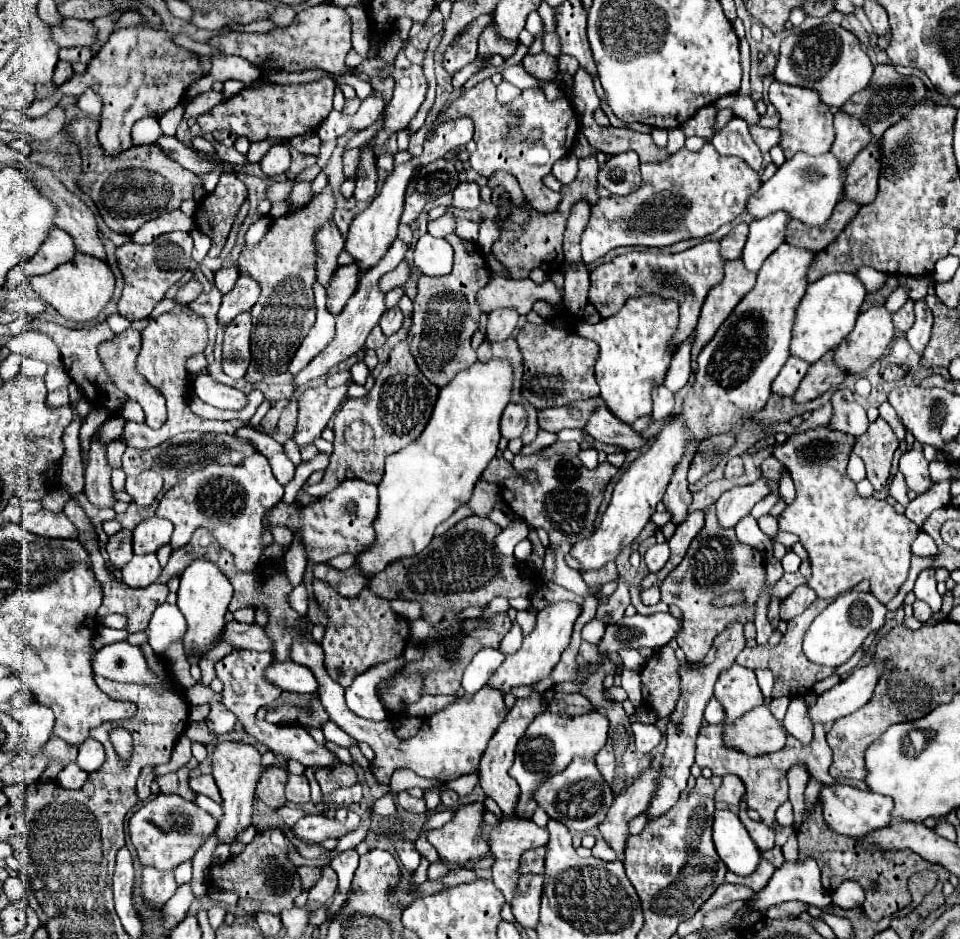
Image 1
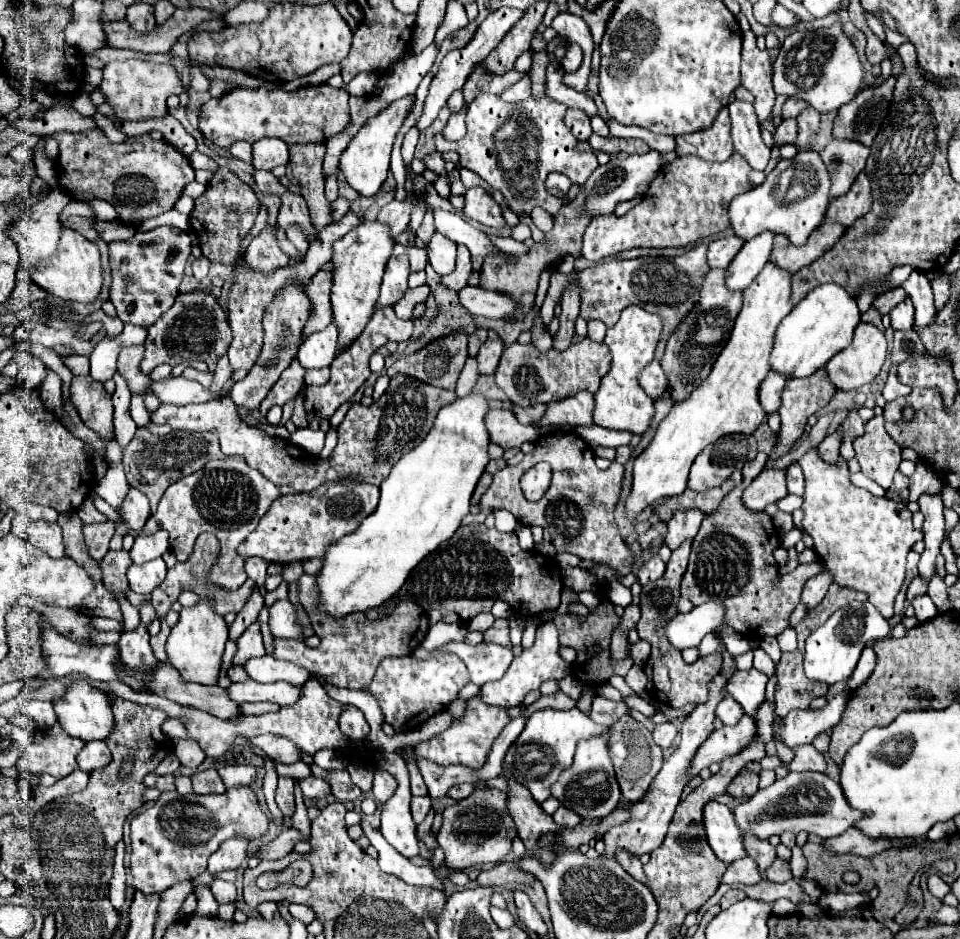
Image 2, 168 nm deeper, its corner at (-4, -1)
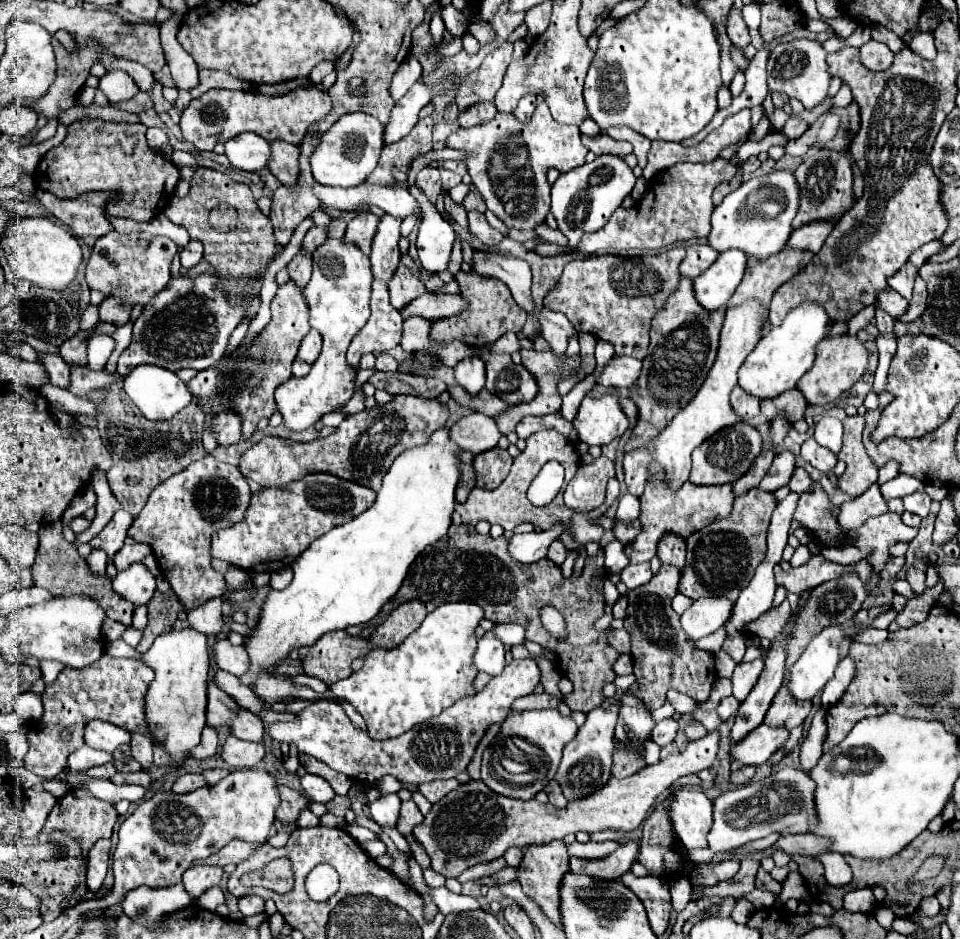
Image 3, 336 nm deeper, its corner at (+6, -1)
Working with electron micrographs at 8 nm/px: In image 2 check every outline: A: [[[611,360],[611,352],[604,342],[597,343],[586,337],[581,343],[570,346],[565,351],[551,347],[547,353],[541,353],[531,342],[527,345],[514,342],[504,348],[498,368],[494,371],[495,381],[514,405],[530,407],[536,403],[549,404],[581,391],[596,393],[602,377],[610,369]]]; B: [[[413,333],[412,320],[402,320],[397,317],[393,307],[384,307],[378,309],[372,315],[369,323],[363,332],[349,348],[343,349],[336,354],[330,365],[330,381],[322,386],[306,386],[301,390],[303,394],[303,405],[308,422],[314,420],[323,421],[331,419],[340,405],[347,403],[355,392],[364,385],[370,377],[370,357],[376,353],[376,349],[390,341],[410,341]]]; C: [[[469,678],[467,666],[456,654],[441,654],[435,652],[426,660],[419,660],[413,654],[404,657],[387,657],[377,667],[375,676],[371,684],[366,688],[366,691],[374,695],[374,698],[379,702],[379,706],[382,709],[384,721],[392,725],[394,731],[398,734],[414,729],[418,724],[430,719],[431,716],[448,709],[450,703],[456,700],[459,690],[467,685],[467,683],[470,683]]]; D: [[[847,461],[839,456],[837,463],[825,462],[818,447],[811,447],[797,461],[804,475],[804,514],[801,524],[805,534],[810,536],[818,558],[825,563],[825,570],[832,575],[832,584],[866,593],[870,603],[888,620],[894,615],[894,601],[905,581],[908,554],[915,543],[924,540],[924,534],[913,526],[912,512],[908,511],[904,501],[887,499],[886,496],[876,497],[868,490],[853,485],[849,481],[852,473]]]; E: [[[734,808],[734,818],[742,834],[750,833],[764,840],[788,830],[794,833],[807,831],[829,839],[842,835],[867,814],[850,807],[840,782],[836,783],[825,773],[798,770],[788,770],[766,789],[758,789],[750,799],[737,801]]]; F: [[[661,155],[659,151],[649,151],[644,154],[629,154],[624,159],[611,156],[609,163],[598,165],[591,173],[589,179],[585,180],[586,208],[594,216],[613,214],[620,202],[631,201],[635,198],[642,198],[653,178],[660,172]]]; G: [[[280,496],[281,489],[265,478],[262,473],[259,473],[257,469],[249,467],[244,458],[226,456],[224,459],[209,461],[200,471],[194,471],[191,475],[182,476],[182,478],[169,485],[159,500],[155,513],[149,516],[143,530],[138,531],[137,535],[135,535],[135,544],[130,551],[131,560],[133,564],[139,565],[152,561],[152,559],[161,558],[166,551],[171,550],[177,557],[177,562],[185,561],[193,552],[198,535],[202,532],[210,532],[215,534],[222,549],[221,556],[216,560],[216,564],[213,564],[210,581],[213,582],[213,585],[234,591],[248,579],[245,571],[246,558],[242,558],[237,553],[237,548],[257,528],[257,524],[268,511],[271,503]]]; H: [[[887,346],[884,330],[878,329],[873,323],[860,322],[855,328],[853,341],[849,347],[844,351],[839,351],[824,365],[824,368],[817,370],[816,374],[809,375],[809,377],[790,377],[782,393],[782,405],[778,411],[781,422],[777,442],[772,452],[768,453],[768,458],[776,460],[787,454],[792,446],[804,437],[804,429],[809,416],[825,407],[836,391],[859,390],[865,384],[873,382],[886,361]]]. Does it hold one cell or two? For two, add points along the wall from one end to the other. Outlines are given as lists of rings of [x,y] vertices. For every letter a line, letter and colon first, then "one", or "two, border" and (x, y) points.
A: one
B: one
C: one
D: one
E: one
F: one
G: two, border (142, 530), (146, 533), (152, 533), (158, 529), (165, 530), (168, 533), (170, 549)
H: two, border (824, 368), (829, 381), (837, 390)

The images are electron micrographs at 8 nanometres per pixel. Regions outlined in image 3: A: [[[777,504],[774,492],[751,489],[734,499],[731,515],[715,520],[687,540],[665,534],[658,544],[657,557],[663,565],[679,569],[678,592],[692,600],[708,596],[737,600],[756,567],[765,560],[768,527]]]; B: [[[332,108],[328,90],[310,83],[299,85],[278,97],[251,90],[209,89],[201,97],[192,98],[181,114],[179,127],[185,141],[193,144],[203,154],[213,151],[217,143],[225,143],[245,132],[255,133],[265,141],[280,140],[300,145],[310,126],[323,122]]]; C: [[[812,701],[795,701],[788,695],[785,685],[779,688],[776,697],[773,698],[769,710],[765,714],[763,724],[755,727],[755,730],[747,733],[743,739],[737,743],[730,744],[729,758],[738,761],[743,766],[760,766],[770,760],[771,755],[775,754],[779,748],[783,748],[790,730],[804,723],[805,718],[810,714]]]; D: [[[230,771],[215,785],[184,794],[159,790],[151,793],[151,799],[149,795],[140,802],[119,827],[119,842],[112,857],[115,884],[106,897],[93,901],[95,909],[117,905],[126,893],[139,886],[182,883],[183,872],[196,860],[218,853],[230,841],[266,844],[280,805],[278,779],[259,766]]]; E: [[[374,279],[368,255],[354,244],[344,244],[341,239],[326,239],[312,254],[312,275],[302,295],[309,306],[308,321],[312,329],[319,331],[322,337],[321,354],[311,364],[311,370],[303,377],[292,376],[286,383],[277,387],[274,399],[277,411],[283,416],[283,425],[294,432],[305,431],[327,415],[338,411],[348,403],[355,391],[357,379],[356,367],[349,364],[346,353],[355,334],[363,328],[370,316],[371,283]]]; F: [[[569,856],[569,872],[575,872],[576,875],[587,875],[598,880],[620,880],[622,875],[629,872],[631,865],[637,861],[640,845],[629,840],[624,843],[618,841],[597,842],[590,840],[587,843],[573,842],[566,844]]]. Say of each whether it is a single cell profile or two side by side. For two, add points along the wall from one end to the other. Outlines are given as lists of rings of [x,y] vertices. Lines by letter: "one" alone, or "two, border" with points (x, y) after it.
A: two, border (686, 540), (685, 563), (681, 573)
B: one
C: two, border (763, 724), (785, 727), (789, 730)
D: one
E: one
F: two, border (620, 843), (608, 855), (599, 859), (584, 859), (574, 856), (569, 858)

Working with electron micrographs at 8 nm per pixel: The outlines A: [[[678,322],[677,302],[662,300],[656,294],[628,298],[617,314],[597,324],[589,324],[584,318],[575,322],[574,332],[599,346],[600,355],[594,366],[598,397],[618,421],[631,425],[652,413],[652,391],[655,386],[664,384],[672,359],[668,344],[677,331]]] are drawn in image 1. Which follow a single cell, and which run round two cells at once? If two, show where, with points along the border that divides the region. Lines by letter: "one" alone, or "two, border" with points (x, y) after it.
A: one

